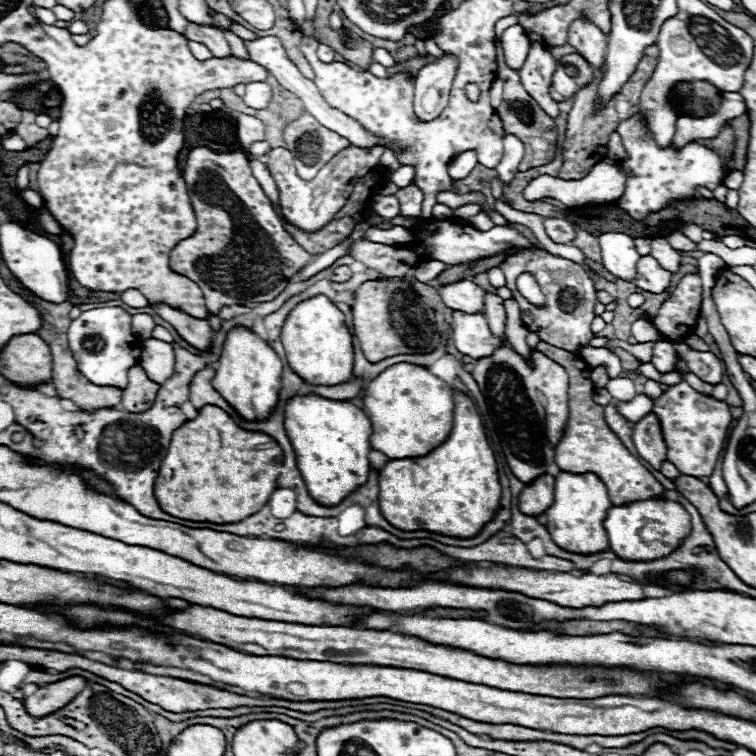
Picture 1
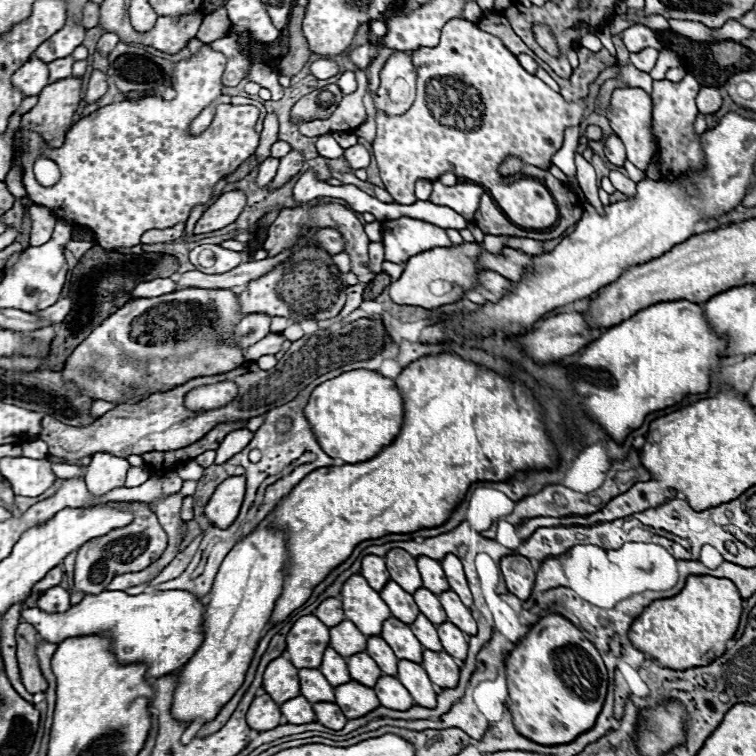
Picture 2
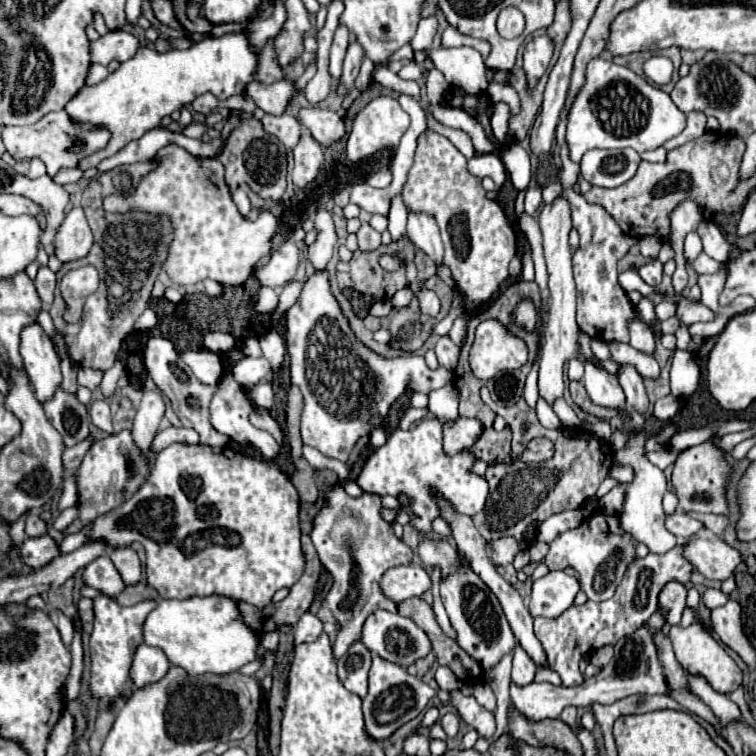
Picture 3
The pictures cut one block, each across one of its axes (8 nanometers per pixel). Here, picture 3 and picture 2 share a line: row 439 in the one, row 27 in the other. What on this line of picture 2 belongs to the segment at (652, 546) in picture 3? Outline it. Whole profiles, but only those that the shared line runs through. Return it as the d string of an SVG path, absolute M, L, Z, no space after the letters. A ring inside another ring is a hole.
M640 24L626 28L626 30L622 32L622 40L624 40L624 46L626 46L630 52L640 52L642 48L648 48L648 46L662 50L662 44L658 42L656 32L652 32L652 30L646 28L646 26L640 26Z

